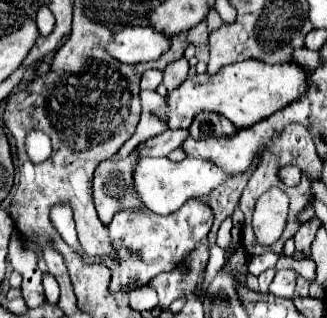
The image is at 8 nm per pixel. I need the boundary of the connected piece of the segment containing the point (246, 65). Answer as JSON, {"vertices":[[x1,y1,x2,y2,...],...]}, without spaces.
{"vertices":[[248,59,228,65,216,75,196,75,194,79,186,79,180,89,168,95,168,109,158,111,158,115,168,117,170,129,188,129,200,111,216,111,228,117,236,127,252,127,254,123,268,119,272,113,298,101,308,89,310,79,300,65,270,65,260,59]]}

